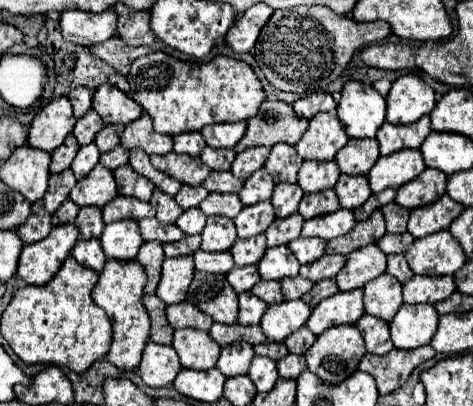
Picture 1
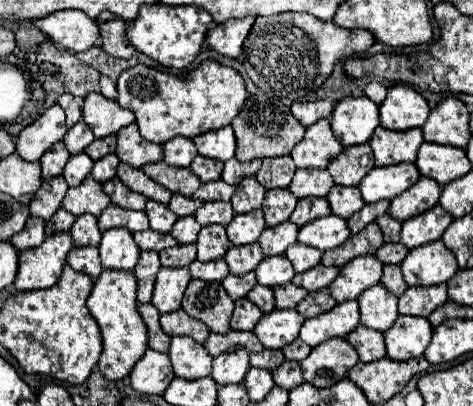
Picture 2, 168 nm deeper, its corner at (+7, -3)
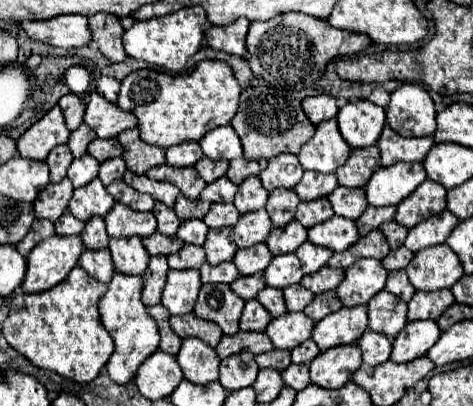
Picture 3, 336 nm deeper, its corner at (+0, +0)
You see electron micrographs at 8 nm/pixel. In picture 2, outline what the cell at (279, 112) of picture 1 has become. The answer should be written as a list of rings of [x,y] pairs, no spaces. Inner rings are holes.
[[[271,94],[249,96],[243,110],[231,122],[237,138],[237,154],[239,162],[249,162],[253,158],[267,158],[267,156],[285,156],[293,150],[297,142],[301,142],[305,134],[305,126],[301,126],[289,112],[289,108]]]

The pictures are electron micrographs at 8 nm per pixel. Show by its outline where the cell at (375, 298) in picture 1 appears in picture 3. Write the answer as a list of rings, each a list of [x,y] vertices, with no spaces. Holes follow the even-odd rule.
[[[380,291],[368,303],[368,329],[394,339],[406,325],[406,303],[388,291]]]

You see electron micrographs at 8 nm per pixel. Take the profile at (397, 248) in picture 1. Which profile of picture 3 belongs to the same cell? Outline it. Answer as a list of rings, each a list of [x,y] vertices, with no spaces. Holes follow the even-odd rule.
[[[400,247],[396,251],[390,251],[384,259],[382,259],[382,265],[388,269],[388,271],[396,271],[396,269],[406,269],[408,263],[412,261],[414,253],[408,251],[406,247]]]

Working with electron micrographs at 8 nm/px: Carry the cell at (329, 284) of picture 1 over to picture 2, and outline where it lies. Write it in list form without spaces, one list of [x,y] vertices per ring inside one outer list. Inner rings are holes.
[[[323,288],[323,290],[317,290],[317,292],[309,292],[305,296],[305,300],[301,300],[297,304],[297,312],[301,312],[305,318],[313,318],[325,310],[331,310],[335,306],[335,300],[331,298],[329,290]]]

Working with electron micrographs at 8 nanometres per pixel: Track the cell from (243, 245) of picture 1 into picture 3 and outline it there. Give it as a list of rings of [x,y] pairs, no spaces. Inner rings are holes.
[[[258,243],[256,247],[238,249],[234,255],[234,265],[238,267],[240,275],[254,275],[268,267],[272,253],[268,251],[266,243]]]

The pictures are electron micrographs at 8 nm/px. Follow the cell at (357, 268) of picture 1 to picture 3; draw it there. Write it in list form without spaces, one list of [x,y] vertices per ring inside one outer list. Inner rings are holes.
[[[360,259],[346,269],[344,281],[338,285],[336,295],[344,307],[366,305],[386,285],[388,271],[376,259]]]

